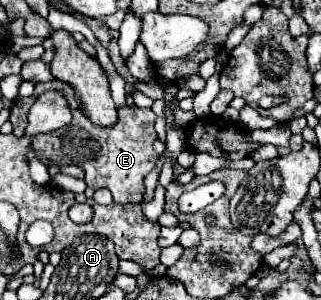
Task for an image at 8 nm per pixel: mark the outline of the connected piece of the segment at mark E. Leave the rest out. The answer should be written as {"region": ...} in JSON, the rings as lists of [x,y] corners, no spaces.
{"region":[[[70,88],[68,94],[68,106],[72,106],[72,122],[48,132],[48,134],[36,134],[32,138],[32,148],[36,156],[44,164],[76,164],[84,170],[84,180],[94,190],[108,188],[112,192],[114,202],[118,204],[140,204],[144,198],[144,176],[156,166],[158,154],[154,152],[154,112],[150,108],[136,108],[136,106],[124,106],[118,110],[118,124],[114,128],[98,128],[96,124],[90,124],[86,116],[82,116],[78,108],[78,100]]]}

